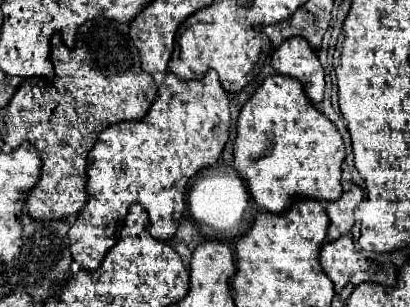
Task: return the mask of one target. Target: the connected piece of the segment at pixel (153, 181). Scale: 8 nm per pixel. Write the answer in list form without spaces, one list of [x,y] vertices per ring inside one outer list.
[[[210,69],[202,79],[190,79],[190,81],[176,77],[172,71],[168,71],[166,77],[164,77],[164,73],[156,73],[152,77],[158,87],[158,97],[152,103],[146,117],[140,121],[122,121],[122,123],[106,127],[98,135],[92,151],[88,153],[88,159],[86,159],[88,161],[88,165],[86,165],[88,201],[86,201],[84,209],[76,215],[76,219],[68,231],[72,257],[74,257],[74,261],[80,263],[82,269],[98,269],[104,255],[116,245],[118,239],[114,239],[114,237],[118,237],[118,233],[124,225],[126,209],[132,203],[140,203],[146,207],[146,211],[150,215],[150,223],[152,223],[150,233],[156,239],[170,241],[174,237],[176,227],[184,213],[184,193],[186,193],[186,185],[188,185],[190,177],[196,175],[196,171],[200,171],[202,167],[216,163],[228,141],[228,131],[230,131],[228,103],[230,103],[230,99],[228,99],[228,93],[222,89],[218,73],[214,69]]]

